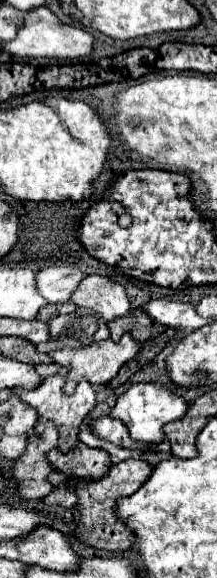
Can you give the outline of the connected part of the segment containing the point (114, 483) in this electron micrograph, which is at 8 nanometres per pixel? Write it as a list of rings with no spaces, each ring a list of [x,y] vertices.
[[[127,459],[121,461],[117,465],[111,465],[109,473],[103,475],[101,479],[73,479],[71,483],[67,483],[67,487],[71,487],[79,501],[77,501],[77,509],[79,509],[79,525],[75,527],[75,537],[95,549],[105,549],[105,551],[125,551],[135,543],[135,535],[131,533],[131,529],[127,529],[117,517],[115,517],[115,503],[121,497],[133,495],[151,475],[153,467],[149,467],[147,461],[141,459]]]

